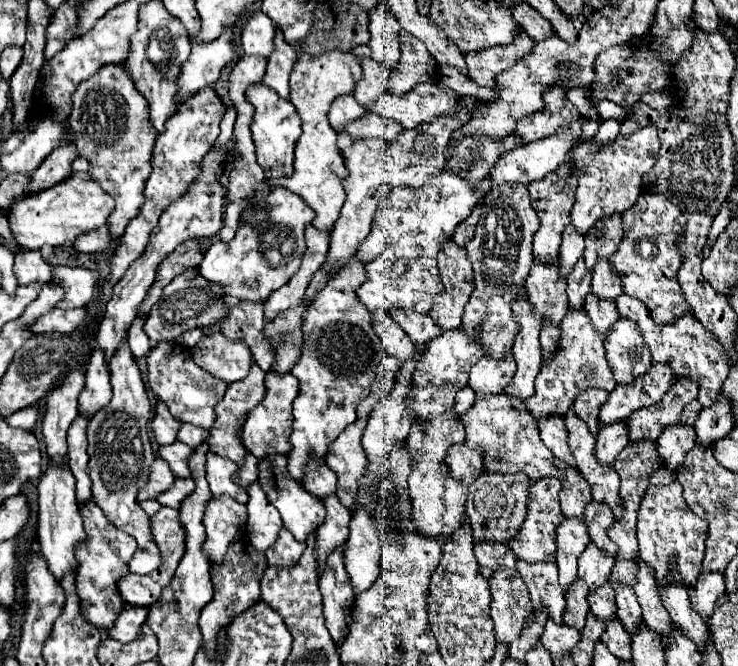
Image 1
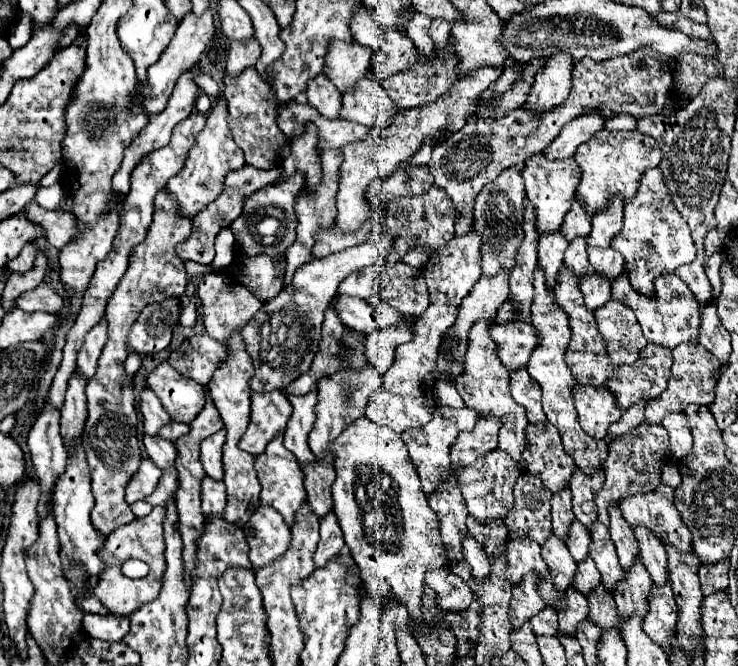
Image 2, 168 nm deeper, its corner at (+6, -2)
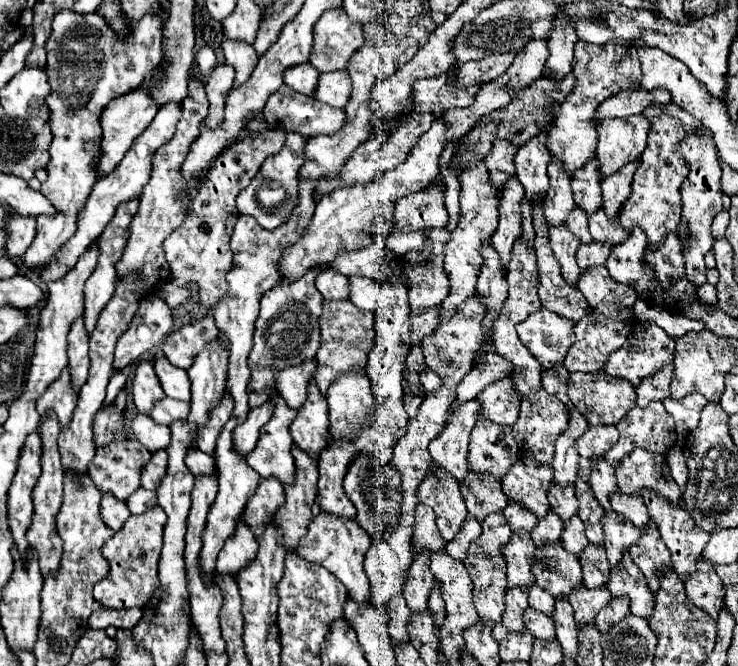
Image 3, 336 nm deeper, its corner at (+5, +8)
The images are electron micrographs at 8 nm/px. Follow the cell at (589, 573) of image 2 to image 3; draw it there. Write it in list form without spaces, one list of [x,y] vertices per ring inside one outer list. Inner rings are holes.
[[[572,517],[564,525],[562,545],[564,545],[564,549],[568,549],[568,553],[572,553],[576,557],[580,557],[580,553],[588,547],[588,539],[584,535],[584,523],[580,521],[580,517]]]

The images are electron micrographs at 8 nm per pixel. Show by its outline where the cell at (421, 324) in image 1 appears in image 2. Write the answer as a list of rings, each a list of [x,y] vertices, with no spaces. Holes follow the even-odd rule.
[[[371,297],[367,299],[367,303],[375,309],[375,315],[377,315],[377,325],[379,329],[387,329],[387,327],[393,327],[393,325],[403,325],[403,319],[401,319],[401,313],[395,311],[393,307],[385,305],[379,297]]]

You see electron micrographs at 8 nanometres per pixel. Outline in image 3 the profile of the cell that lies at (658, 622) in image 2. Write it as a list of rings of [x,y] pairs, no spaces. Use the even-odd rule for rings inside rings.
[[[648,523],[648,529],[642,533],[638,545],[630,549],[630,557],[648,579],[650,591],[656,593],[654,589],[660,585],[660,579],[656,573],[670,563],[670,553],[664,541],[660,541],[660,533],[654,523]]]

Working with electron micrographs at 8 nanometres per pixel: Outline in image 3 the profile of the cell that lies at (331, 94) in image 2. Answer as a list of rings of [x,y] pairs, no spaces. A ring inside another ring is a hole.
[[[310,63],[296,65],[296,67],[284,71],[284,83],[288,87],[296,89],[298,93],[304,93],[304,95],[312,95],[314,93],[318,77],[320,77],[320,71],[316,67],[312,67]]]

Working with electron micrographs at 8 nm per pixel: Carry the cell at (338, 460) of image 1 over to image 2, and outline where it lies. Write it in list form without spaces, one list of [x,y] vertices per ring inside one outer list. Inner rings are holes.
[[[367,361],[363,369],[337,371],[329,377],[319,379],[319,401],[317,401],[317,407],[315,407],[317,421],[315,421],[315,427],[309,435],[309,447],[319,459],[325,457],[323,449],[327,449],[331,459],[335,459],[335,455],[329,449],[329,443],[343,431],[343,427],[351,425],[353,419],[357,419],[365,413],[371,395],[381,387],[381,383],[383,383],[383,375],[375,369],[375,365],[371,361]]]

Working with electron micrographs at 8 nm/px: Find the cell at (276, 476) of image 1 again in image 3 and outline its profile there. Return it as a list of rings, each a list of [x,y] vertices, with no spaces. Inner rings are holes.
[[[278,395],[272,397],[276,407],[272,419],[262,427],[262,435],[252,453],[248,453],[248,465],[260,477],[276,477],[284,487],[292,485],[296,475],[296,465],[292,457],[292,437],[290,423],[296,419],[296,411],[286,405]]]

